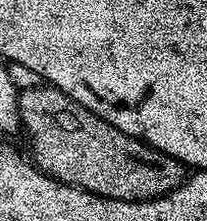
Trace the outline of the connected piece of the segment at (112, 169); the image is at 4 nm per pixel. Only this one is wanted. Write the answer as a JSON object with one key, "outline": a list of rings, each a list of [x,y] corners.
{"outline":[[[43,85],[21,92],[19,115],[25,134],[30,134],[46,150],[51,165],[55,167],[53,170],[63,171],[58,173],[81,181],[80,186],[85,191],[100,197],[120,201],[158,199],[175,191],[184,181],[184,165],[179,159],[173,159],[168,153],[128,133],[120,133],[116,125],[104,121],[55,87]]]}

